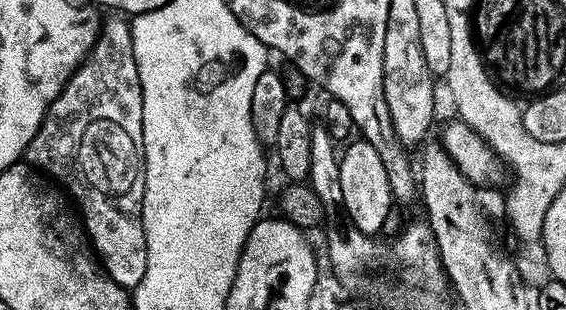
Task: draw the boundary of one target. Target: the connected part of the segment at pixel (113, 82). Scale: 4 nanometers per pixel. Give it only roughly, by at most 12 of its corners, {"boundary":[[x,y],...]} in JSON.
{"boundary":[[102,27],[26,161],[79,205],[107,277],[145,280],[143,89]]}

